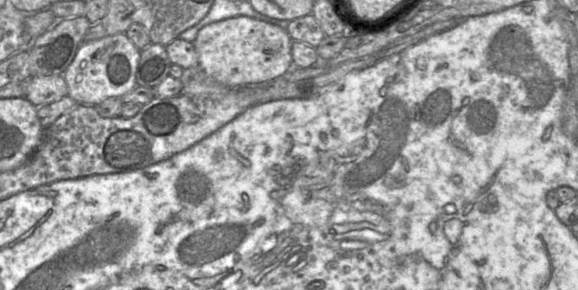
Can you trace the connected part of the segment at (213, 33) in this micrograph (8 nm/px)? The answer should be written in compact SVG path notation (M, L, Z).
M238 16L208 24L202 28L194 46L199 69L219 83L242 87L272 82L293 68L292 38L278 25L246 16Z

